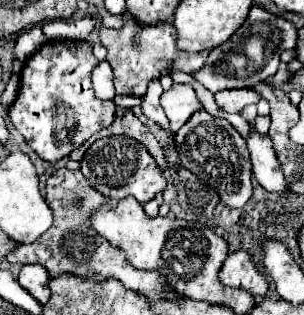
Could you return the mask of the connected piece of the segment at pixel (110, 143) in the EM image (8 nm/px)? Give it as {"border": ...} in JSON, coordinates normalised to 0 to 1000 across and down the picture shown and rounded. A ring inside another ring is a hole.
{"border":[[[362,432],[362,438],[316,444],[289,470],[289,483],[276,489],[263,521],[270,521],[263,540],[289,565],[296,590],[316,597],[329,616],[375,629],[375,635],[441,622],[454,641],[474,648],[546,597],[546,565],[539,565],[533,540],[520,533],[520,521],[507,514],[507,502],[487,489],[487,476],[461,451],[447,451],[441,438],[421,438],[421,432]],[[382,514],[401,514],[401,521],[382,527]],[[408,540],[428,540],[428,546],[408,546]]]}

